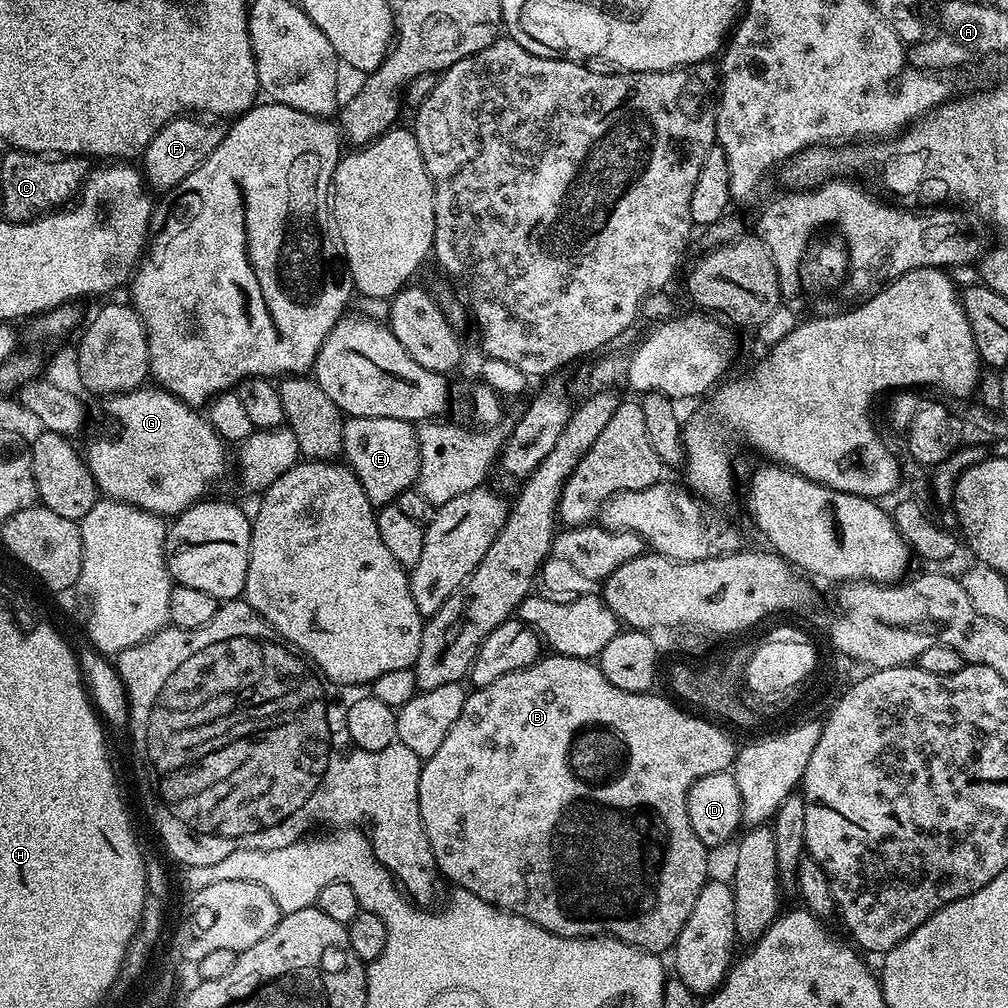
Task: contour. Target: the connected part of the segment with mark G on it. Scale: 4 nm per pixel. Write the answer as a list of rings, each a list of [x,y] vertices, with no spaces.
[[[141,386],[135,388],[132,392],[113,395],[111,399],[109,399],[112,401],[108,404],[108,412],[116,419],[116,424],[120,427],[120,433],[118,433],[117,436],[110,437],[109,440],[94,441],[93,444],[89,446],[88,452],[86,451],[86,463],[96,483],[97,489],[99,489],[107,499],[121,500],[123,504],[133,504],[134,507],[141,508],[147,512],[153,512],[155,516],[161,518],[175,518],[179,516],[181,512],[191,508],[193,504],[198,504],[201,500],[205,499],[205,497],[211,493],[208,491],[223,478],[224,471],[228,468],[228,452],[224,449],[226,440],[203,415],[200,417],[199,414],[196,413],[199,411],[197,411],[193,405],[182,403],[177,396],[171,396],[165,388],[159,386],[148,387],[149,386]]]

